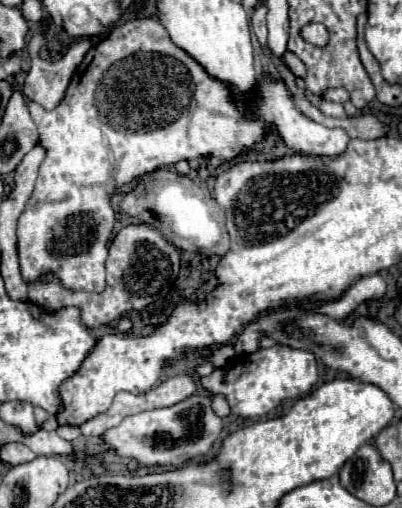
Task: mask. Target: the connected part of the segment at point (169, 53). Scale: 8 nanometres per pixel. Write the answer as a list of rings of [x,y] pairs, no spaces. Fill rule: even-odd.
[[[131,19],[117,25],[105,39],[89,49],[77,73],[71,79],[65,99],[53,109],[45,111],[37,103],[29,103],[31,117],[39,129],[41,145],[47,149],[47,159],[39,167],[39,177],[25,211],[19,217],[17,237],[19,237],[19,263],[25,281],[39,279],[41,273],[53,271],[67,289],[71,291],[95,291],[105,289],[105,259],[107,245],[115,223],[115,211],[111,209],[109,197],[119,187],[129,185],[135,177],[151,173],[155,169],[171,167],[181,159],[199,159],[215,155],[221,161],[237,159],[239,155],[253,149],[255,143],[263,141],[267,129],[273,127],[281,141],[295,153],[313,157],[337,157],[347,149],[349,135],[343,129],[329,129],[305,117],[293,103],[283,81],[275,81],[263,75],[255,91],[247,95],[235,95],[229,83],[223,83],[211,75],[181,47],[177,47],[167,29],[159,19]],[[259,97],[257,105],[249,107],[249,101]],[[75,187],[69,195],[55,195],[51,221],[41,221],[41,199],[43,191]]]

